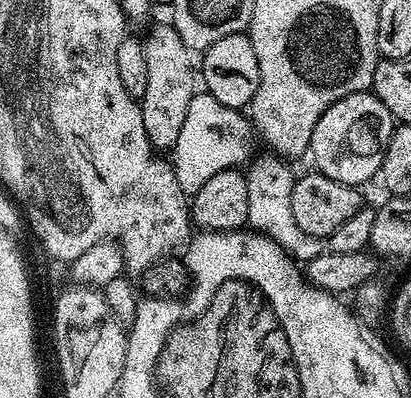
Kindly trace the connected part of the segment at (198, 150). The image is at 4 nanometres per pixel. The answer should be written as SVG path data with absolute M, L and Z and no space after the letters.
M196 93L192 101L188 101L188 113L184 113L180 137L176 137L172 148L176 181L180 181L183 191L193 193L208 181L208 177L241 168L251 158L254 137L256 139L253 122L239 108L220 105L220 101L208 93Z

